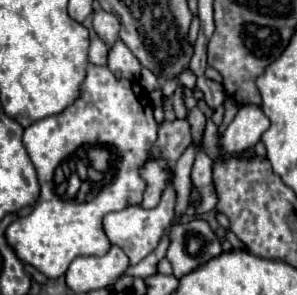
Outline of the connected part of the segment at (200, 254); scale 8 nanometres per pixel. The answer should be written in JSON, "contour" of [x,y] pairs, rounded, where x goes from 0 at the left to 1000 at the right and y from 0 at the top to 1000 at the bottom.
{"contour":[[[673,739],[640,753],[586,753],[566,773],[566,807],[572,841],[559,875],[572,881],[593,942],[646,922],[646,908],[747,854],[707,759]]]}

